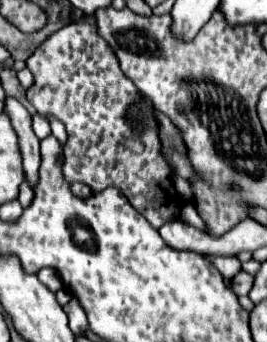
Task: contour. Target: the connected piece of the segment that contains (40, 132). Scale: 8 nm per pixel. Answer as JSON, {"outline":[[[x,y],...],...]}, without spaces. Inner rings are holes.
{"outline":[[[38,113],[32,115],[32,129],[34,129],[34,135],[36,135],[38,139],[44,139],[44,137],[50,135],[50,125],[48,125],[48,121],[42,119]]]}

